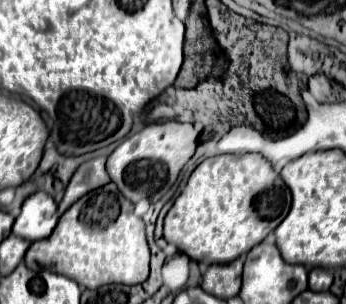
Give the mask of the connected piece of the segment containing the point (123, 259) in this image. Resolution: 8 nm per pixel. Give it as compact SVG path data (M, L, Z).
M113 182L77 200L45 240L33 242L33 262L41 268L65 274L77 280L81 288L99 288L105 284L141 284L149 278L149 246L145 240L145 222L133 214L133 204L119 194Z

